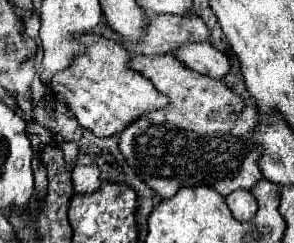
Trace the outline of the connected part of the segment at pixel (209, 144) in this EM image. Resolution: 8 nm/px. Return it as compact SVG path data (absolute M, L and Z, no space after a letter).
M136 55L132 57L132 67L144 77L148 77L160 93L170 97L170 105L166 109L144 115L120 133L122 155L126 157L130 167L136 167L138 177L154 193L158 193L164 199L174 197L174 193L178 193L178 189L182 187L208 185L216 189L216 193L226 197L236 189L252 189L264 177L258 169L258 147L250 137L250 129L254 129L254 121L258 119L254 105L250 105L238 93L234 93L224 81L212 79L186 67L174 55Z

